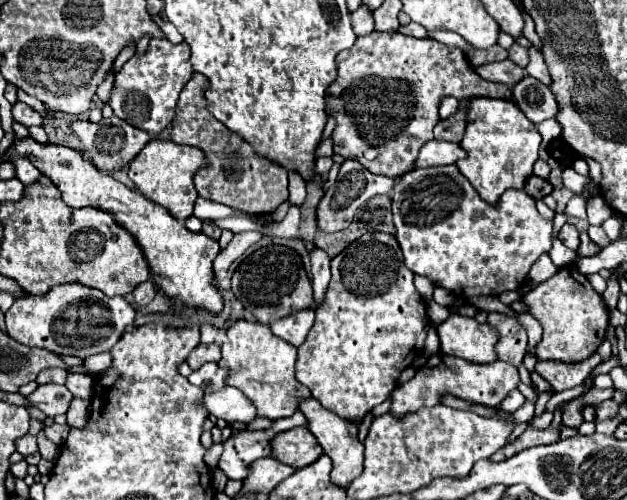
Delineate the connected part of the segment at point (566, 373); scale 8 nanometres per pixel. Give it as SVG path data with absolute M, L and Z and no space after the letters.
M595 352L591 358L575 364L563 364L563 362L537 362L535 370L551 384L555 392L563 392L569 388L575 388L583 384L587 374L601 362L601 356Z

